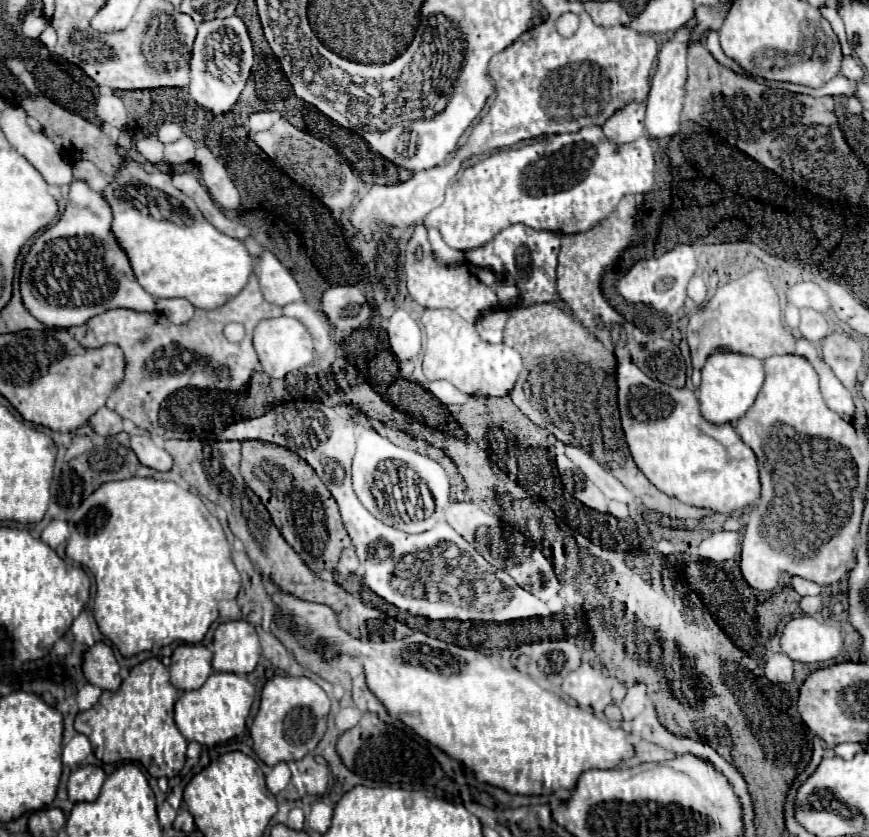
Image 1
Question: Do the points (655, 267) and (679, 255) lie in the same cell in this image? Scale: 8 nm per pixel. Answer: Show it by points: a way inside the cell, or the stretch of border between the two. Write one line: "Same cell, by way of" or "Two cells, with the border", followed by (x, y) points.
Same cell, by way of (655, 272)

